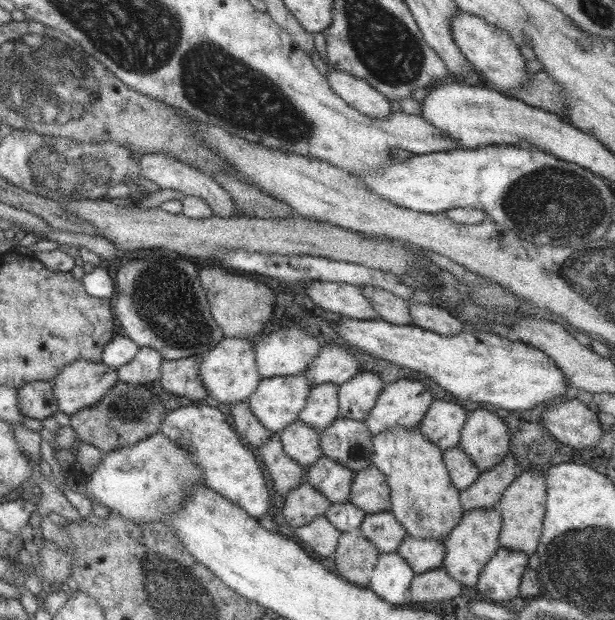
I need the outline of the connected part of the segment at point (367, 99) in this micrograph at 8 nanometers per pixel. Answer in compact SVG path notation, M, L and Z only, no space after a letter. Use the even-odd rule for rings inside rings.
M333 68L326 75L326 79L336 95L366 116L385 118L392 114L392 105L388 97L371 87L365 80Z

